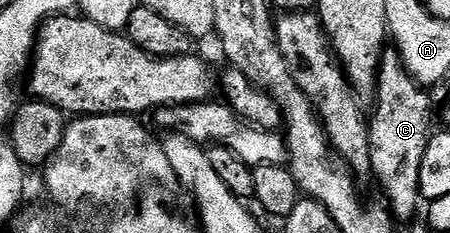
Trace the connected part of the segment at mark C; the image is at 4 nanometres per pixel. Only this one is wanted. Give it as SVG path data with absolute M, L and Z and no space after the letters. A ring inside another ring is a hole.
M384 51L383 61L379 64L377 91L373 97L375 117L372 115L369 120L371 171L374 179L379 179L380 186L387 191L386 203L396 217L411 216L421 205L421 161L433 135L431 96L427 92L430 91L408 74L398 52Z

